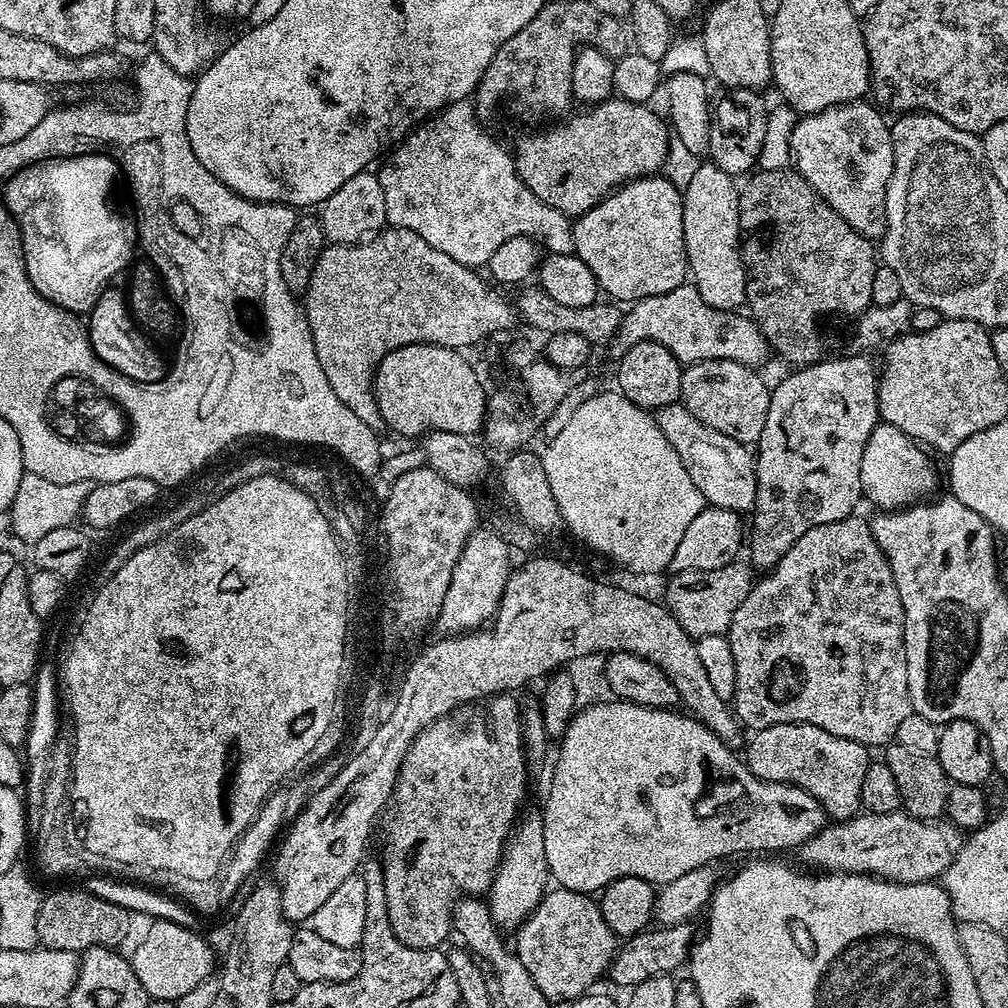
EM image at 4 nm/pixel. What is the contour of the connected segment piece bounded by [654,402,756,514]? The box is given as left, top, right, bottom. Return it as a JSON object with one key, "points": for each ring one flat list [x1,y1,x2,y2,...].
{"points":[[683,402,667,404,655,413,656,425,674,446,690,482,698,486,704,496,705,505,726,508,729,511,748,514,756,507,756,457,747,444,740,444,726,434,718,434,706,422,698,422]]}

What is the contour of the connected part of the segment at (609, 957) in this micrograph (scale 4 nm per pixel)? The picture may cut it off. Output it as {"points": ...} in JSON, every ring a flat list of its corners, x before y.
{"points":[[559,886,545,892,531,916,515,929,514,936,516,956,522,966,526,966,530,978,534,978,534,986,538,986,538,990,542,990,542,994,546,994,546,998,553,1002,571,1002,585,995,591,989,588,987,611,968,618,951,618,938,612,933,610,926,606,926,606,918,602,918,599,903,591,895,571,892,570,889]]}

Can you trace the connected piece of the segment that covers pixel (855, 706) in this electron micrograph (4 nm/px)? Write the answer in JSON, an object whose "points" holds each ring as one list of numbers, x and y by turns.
{"points":[[860,514,842,518,838,522,826,522,806,530,790,550,770,569,767,574,755,581,746,594,742,606,734,610,732,625,728,627,727,637,730,650,734,650,734,694,731,705,741,724,748,730,759,730,779,724,813,724,838,738,853,740,865,746,880,744,887,746,896,739,898,725,912,713,910,686,906,682,906,646,904,645,904,607,894,582,894,574,886,554,878,546,872,533,872,525]]}

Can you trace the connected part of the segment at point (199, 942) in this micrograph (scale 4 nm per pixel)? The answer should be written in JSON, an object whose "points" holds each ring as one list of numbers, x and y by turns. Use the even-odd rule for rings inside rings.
{"points":[[155,919,136,953,131,956,132,969,151,999,178,1001,199,982,211,977,215,951,198,932,170,921]]}

